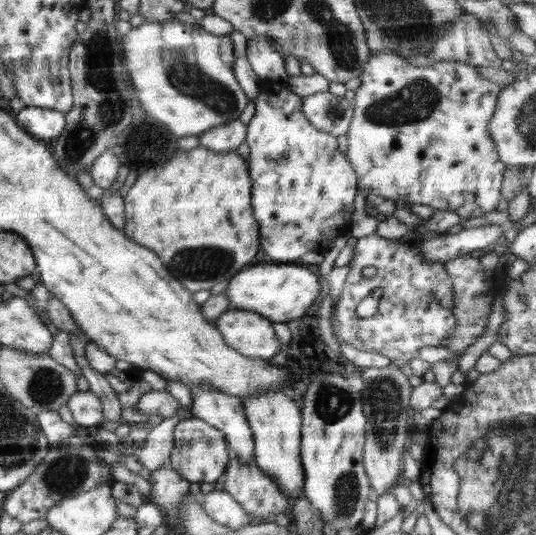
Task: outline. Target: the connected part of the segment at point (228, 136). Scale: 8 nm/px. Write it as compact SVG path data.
M241 120L231 121L225 125L217 125L199 135L201 147L211 149L211 151L231 151L243 143L247 135L247 125Z

